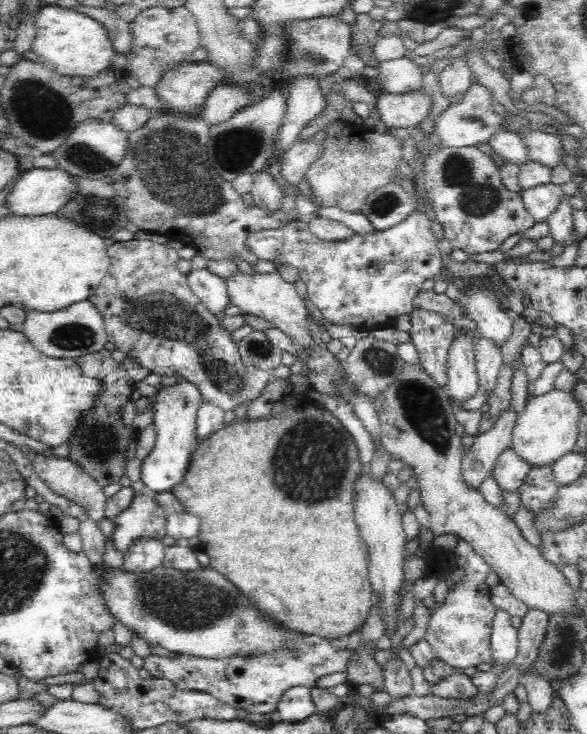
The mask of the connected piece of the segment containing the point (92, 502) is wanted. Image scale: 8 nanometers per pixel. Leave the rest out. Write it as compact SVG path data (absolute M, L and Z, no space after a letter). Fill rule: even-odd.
M36 453L30 461L38 477L52 492L79 504L93 521L105 518L108 497L98 481L80 464L67 457L46 457L40 453Z

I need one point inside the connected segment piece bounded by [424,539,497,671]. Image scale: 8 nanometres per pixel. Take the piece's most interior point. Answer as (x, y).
(459, 632)

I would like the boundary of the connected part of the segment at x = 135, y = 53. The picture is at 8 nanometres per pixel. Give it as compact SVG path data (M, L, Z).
M150 7L141 10L130 22L132 44L126 55L126 72L134 76L140 86L156 88L159 77L166 68L174 64L190 63L192 52L200 46L199 28L195 16L185 7L176 8Z

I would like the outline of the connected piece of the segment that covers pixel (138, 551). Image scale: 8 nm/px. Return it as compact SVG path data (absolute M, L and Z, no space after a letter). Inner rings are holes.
M142 539L123 553L123 567L126 570L145 573L162 566L165 544L162 540Z

